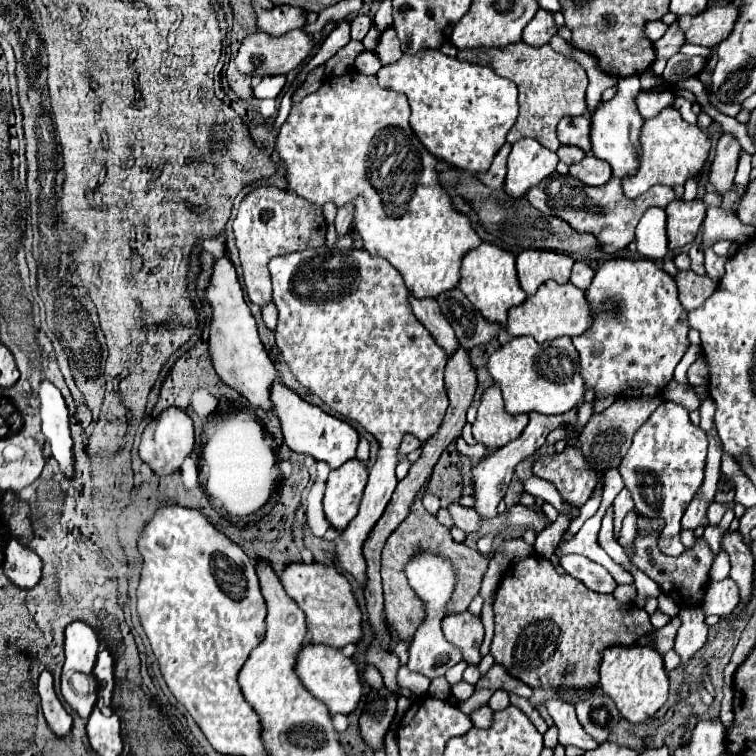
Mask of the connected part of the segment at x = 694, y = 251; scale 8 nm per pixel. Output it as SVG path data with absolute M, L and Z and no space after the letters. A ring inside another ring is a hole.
M693 243L689 247L689 257L691 257L691 271L695 271L697 275L705 275L705 267L703 267L703 249L701 245Z

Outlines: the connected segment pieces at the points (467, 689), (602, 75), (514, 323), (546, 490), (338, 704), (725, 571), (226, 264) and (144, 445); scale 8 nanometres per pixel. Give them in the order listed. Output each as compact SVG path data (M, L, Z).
M461 681L461 683L457 683L457 685L453 685L453 687L451 687L453 697L457 697L459 701L469 699L469 697L473 695L473 691L475 691L475 687L473 687L473 685L469 685L469 683L465 683L465 681Z
M575 57L583 69L587 71L587 77L589 77L589 87L587 87L587 107L589 111L595 109L595 105L601 103L601 93L609 87L615 87L617 85L617 77L615 75L609 75L605 71L599 69L597 61L593 61L591 57Z
M547 281L539 287L539 291L533 297L525 299L525 303L521 303L509 311L509 321L507 321L505 329L513 337L529 335L537 343L545 343L545 341L553 341L563 335L569 335L569 337L581 335L591 327L591 323L593 323L591 305L587 303L585 293L581 289L577 289L571 283L559 285L555 281Z
M533 476L524 481L523 489L534 497L542 497L543 500L553 505L559 513L568 514L571 520L579 516L579 509L572 509L567 503L564 503L555 486L549 481Z
M305 645L303 651L299 653L295 671L301 679L301 683L307 687L307 691L323 701L331 713L343 713L349 715L357 709L363 687L361 687L361 675L353 659L345 657L339 649L327 647L327 645Z
M721 549L721 553L715 559L715 581L729 577L729 555L725 553L725 549Z
M229 255L215 261L211 283L207 287L207 301L213 307L213 319L209 329L209 353L213 367L219 375L219 379L241 393L249 403L261 407L263 411L273 411L273 403L269 399L269 391L273 383L281 379L279 371L271 363L255 327L255 319L245 303L243 289L237 281L237 273L233 263L229 261Z
M169 407L167 411L163 411L157 419L153 419L145 427L141 445L139 445L139 457L143 463L147 463L153 469L153 473L171 475L181 469L181 463L185 461L185 457L189 457L193 453L193 447L195 447L193 421L189 419L189 415L185 411Z

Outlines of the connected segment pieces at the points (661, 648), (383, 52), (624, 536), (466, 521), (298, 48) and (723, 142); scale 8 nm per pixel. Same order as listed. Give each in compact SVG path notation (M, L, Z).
M677 615L677 617L673 617L663 629L653 631L653 637L655 637L655 649L657 649L661 655L667 653L669 649L673 649L673 641L675 641L675 633L677 633L679 625L681 625L681 617Z
M389 27L387 31L381 33L379 43L377 43L377 47L373 49L373 53L379 55L381 65L395 63L395 61L403 55L403 51L401 51L401 47L399 47L399 41L397 41L397 33L393 33L393 27Z
M629 511L627 517L625 517L625 521L623 521L623 529L621 529L621 537L619 537L619 543L623 547L633 547L631 543L637 537L637 523L635 521L637 521L637 513Z
M453 503L453 505L449 505L449 511L451 511L451 517L453 517L455 525L459 529L463 529L465 533L473 533L473 531L479 529L481 517L477 515L475 509L467 509L467 507L459 505L459 503Z
M293 29L281 37L273 37L269 33L255 33L245 37L245 41L239 47L237 53L237 69L241 73L247 73L251 77L267 77L267 75L287 75L293 69L299 69L301 65L305 65L305 61L313 55L315 49L315 39L313 35L309 35L305 29Z
M723 133L717 143L717 153L711 163L711 173L709 173L709 181L715 185L717 193L723 193L733 185L737 163L739 163L739 153L741 153L741 145L735 139L735 135Z

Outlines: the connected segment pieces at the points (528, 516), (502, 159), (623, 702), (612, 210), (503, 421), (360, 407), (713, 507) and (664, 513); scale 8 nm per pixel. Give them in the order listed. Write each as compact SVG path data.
M515 505L507 513L509 525L531 525L535 533L541 533L547 527L547 517L539 517L533 509L525 505Z
M505 143L505 145L499 149L499 153L495 155L489 171L479 177L481 183L485 183L485 185L491 187L491 189L501 189L501 187L503 187L503 183L505 183L505 165L507 165L507 155L509 155L509 151L511 151L511 145Z
M647 645L607 649L601 663L599 685L603 693L615 701L619 713L631 723L643 723L649 717L653 717L659 711L659 707L667 701L669 691L669 679L663 667L663 657Z
M553 173L545 181L541 181L541 185L529 189L529 193L525 197L541 213L567 221L573 231L593 233L597 237L597 243L599 243L599 249L603 251L603 255L617 255L623 249L627 249L627 245L633 241L633 231L635 231L639 219L643 217L643 213L649 207L665 208L670 203L671 195L672 189L669 186L655 185L641 197L629 199L623 195L621 181L617 181L615 177L611 177L601 187L589 187L571 175Z
M489 387L481 397L477 421L473 423L473 437L489 449L499 449L517 439L527 423L527 415L509 415L505 411L501 389Z
M327 245L317 249L305 249L289 253L285 257L273 257L269 261L269 271L273 281L273 303L279 309L275 339L281 357L291 367L293 375L303 387L311 389L325 405L329 405L345 419L357 421L367 433L371 433L379 441L377 461L369 469L369 481L363 493L359 513L343 531L345 541L337 543L339 563L355 579L365 581L363 543L373 525L383 515L395 491L395 467L399 463L401 439L405 433L411 433L425 443L433 433L437 433L449 407L443 383L445 353L437 349L437 343L433 341L433 337L429 337L429 331L413 315L409 305L409 291L401 281L401 273L397 273L397 269L393 269L393 265L389 265L387 261L381 261L381 257L369 255L365 249L337 249Z
M711 503L709 509L707 509L707 515L709 515L709 523L711 525L719 525L719 521L723 519L723 513L729 509L731 505L721 505L721 503Z
M663 401L649 421L635 433L633 445L619 465L625 487L633 495L637 513L665 519L667 525L657 541L665 555L677 557L685 551L679 537L679 521L703 483L705 457L707 435L691 423L687 409L681 409L681 405L673 405L671 401Z

